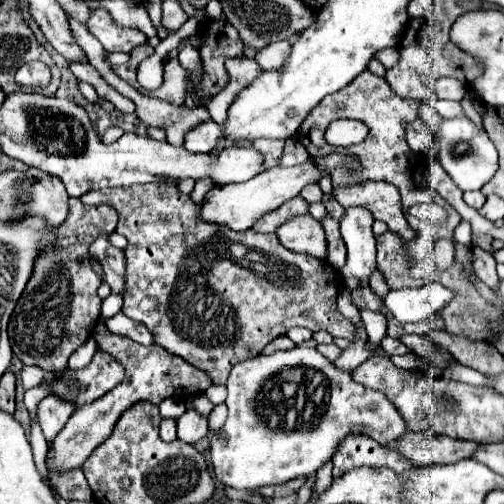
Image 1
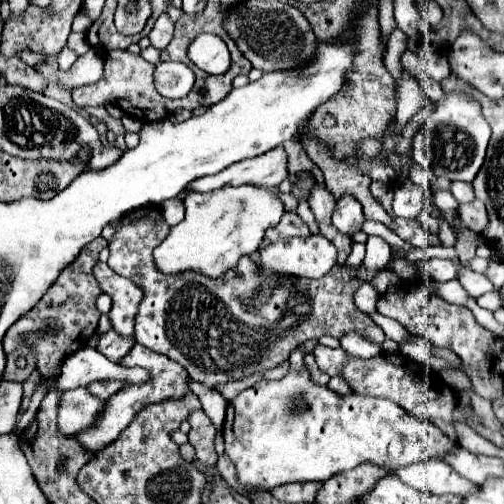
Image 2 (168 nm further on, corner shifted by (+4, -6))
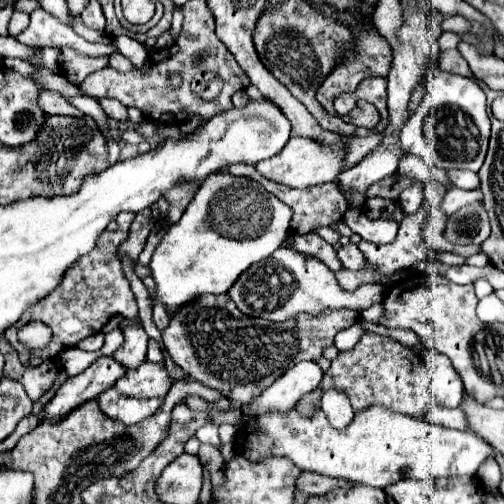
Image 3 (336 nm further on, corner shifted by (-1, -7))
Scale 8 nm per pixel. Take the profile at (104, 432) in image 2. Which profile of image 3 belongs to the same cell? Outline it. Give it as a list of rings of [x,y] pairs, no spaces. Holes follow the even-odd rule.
[[[148,340],[148,352],[146,352],[146,360],[148,362],[154,362],[154,364],[162,364],[164,362],[164,356],[162,356],[162,348],[156,340]]]

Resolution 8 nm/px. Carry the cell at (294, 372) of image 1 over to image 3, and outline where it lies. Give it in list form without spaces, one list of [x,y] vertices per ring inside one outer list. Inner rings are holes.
[[[296,406],[288,412],[270,410],[256,416],[254,432],[238,436],[236,452],[250,462],[286,456],[302,472],[344,478],[376,488],[384,488],[402,478],[430,480],[442,476],[474,476],[478,466],[488,456],[494,456],[494,450],[474,432],[434,426],[424,418],[398,414],[384,406],[370,406],[356,412],[350,426],[342,430],[332,428],[320,408],[316,408],[312,416],[300,414]]]

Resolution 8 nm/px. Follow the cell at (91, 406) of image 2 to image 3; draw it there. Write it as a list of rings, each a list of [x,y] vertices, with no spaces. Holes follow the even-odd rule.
[[[114,388],[102,392],[98,398],[98,408],[108,416],[110,420],[122,422],[122,424],[138,424],[140,420],[152,416],[152,412],[158,410],[162,404],[162,398],[148,398],[148,400],[138,400],[138,398],[128,398]]]

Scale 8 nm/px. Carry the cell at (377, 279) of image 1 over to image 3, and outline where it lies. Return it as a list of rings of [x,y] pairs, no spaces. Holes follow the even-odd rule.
[[[350,208],[344,216],[344,222],[350,226],[350,230],[354,234],[358,234],[362,240],[372,242],[376,246],[392,242],[398,232],[396,224],[392,224],[388,220],[368,220],[364,216],[364,210],[358,210],[358,208],[354,208],[354,210]]]

